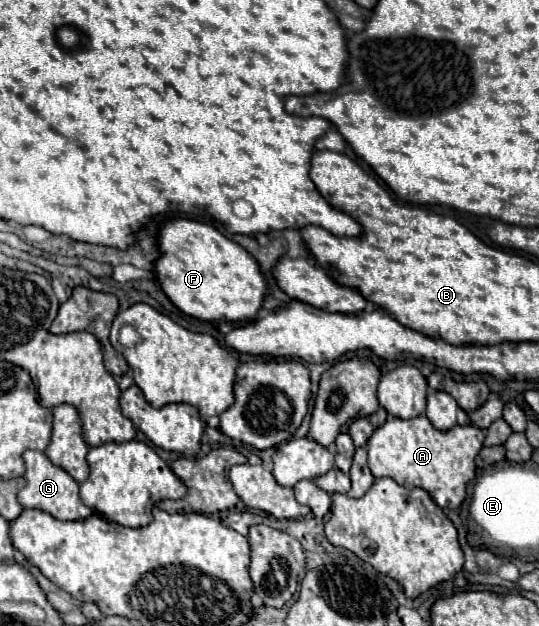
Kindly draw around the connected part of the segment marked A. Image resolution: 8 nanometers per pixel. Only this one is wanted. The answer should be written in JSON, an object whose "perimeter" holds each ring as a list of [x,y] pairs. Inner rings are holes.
{"perimeter":[[[420,415],[416,419],[398,419],[398,417],[388,417],[386,423],[382,427],[378,427],[374,431],[374,435],[368,439],[368,467],[372,471],[372,475],[376,479],[380,477],[390,477],[394,479],[398,485],[408,487],[408,489],[424,489],[430,493],[432,501],[442,507],[442,509],[456,509],[460,507],[460,503],[466,499],[466,489],[468,485],[474,481],[476,475],[476,465],[474,459],[478,455],[478,451],[482,449],[484,443],[484,431],[472,425],[464,425],[464,427],[454,427],[446,433],[440,433],[432,427],[432,423],[428,421],[426,415]]]}

